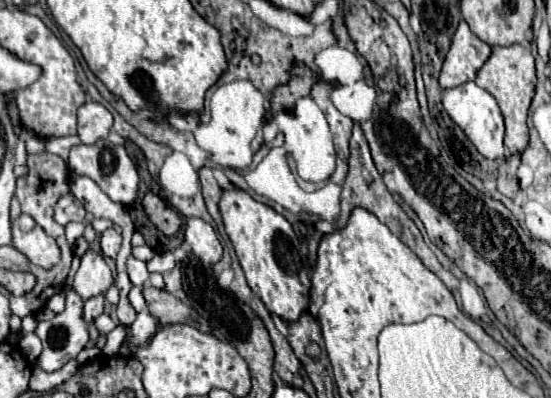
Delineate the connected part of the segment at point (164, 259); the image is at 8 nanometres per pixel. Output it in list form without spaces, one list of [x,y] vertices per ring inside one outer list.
[[[161,252],[161,254],[156,253],[154,257],[146,263],[146,265],[150,273],[157,272],[164,275],[175,267],[176,260],[172,253]]]

